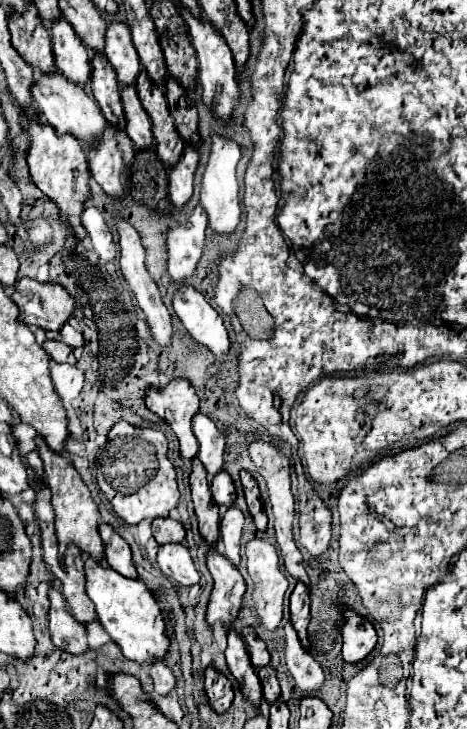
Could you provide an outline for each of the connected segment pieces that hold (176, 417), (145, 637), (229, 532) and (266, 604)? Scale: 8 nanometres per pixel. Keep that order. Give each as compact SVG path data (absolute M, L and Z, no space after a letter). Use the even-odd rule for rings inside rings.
M175 377L165 387L147 387L145 405L149 411L157 413L175 431L183 459L193 459L197 455L197 439L191 431L191 419L199 411L199 397L189 379Z
M93 559L85 561L85 575L87 575L85 589L89 599L95 603L95 611L103 629L119 645L121 653L127 659L139 665L155 663L155 667L151 667L151 679L155 683L155 691L159 695L169 695L175 689L175 677L169 667L157 663L163 661L165 655L169 653L169 637L165 633L165 621L161 609L151 591L147 591L141 579L127 579L113 569L105 569L99 563L93 563Z
M227 507L227 511L221 515L219 523L219 535L225 545L227 559L237 565L239 563L239 543L241 543L241 529L243 529L243 513L239 507Z
M255 537L245 547L247 571L255 583L253 601L261 623L275 631L283 617L283 597L289 587L289 581L279 565L277 549L261 537Z

